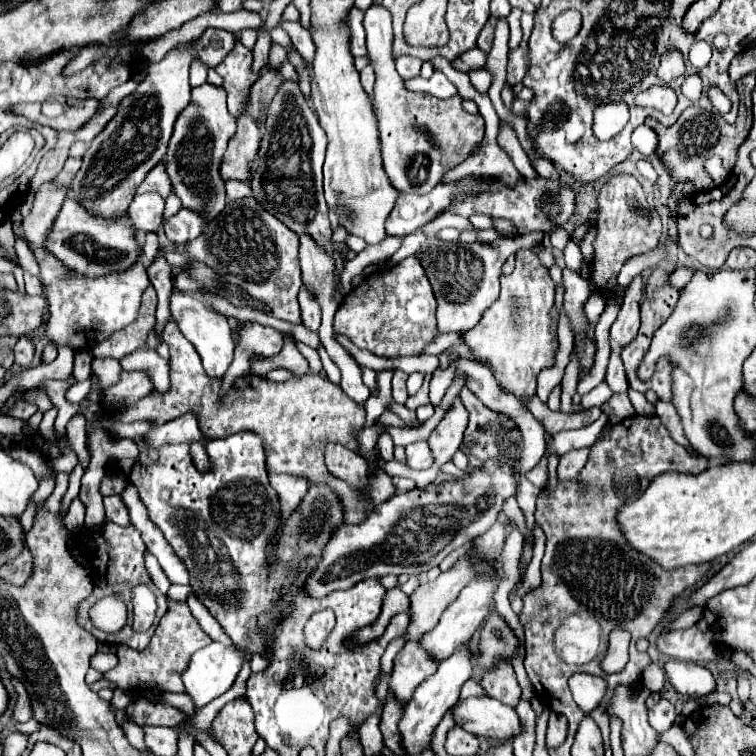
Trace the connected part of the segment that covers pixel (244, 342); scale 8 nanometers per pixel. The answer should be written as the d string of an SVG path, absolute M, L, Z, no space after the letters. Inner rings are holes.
M248 323L248 327L242 329L242 333L240 333L234 361L232 361L230 369L226 371L226 375L222 377L220 399L226 397L226 391L232 387L232 383L236 379L246 377L250 373L250 369L248 369L250 355L256 353L256 355L264 355L264 357L274 357L280 351L282 351L282 333L280 331L258 325L258 323Z

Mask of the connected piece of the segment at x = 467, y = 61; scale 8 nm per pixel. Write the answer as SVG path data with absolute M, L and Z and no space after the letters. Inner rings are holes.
M475 47L458 55L458 59L452 61L452 67L456 71L472 71L472 69L482 69L486 65L486 53L482 53L482 50Z

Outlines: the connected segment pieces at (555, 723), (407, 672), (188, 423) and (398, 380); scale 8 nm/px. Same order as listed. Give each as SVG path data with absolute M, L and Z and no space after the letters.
M550 713L550 721L548 721L548 733L546 733L546 747L554 749L560 747L566 739L566 731L568 731L568 723L564 715L558 713Z
M422 639L406 643L394 659L394 673L390 679L390 691L398 699L410 699L414 689L430 675L436 673L438 661L430 659L430 653L422 647Z
M192 411L180 415L174 421L158 425L150 433L146 433L146 441L150 445L192 443L196 439L198 439L198 415L194 415Z
M396 371L392 379L392 397L396 403L404 403L408 399L408 389L406 389L406 373Z

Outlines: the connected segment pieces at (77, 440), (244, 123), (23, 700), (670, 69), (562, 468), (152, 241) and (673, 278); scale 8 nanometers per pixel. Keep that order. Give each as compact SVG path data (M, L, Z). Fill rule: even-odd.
M74 415L66 425L66 435L70 439L70 447L78 453L78 459L80 459L82 467L86 469L88 467L88 459L84 459L84 457L88 457L88 451L84 447L84 443L86 443L86 419L82 415Z
M244 107L242 115L238 115L238 129L234 137L230 137L228 149L220 163L222 179L244 181L248 177L248 163L256 159L258 145L260 145L260 129L254 123L254 119L246 115L246 107Z
M18 693L18 703L14 707L14 717L20 723L26 723L28 719L32 719L32 715L30 715L30 695L28 693Z
M668 49L662 59L660 59L660 67L658 67L658 77L668 83L680 75L684 75L686 67L684 67L684 59L682 53L678 49Z
M590 447L576 449L576 451L570 451L568 455L562 455L558 464L558 478L562 481L576 479L580 475L582 467L586 465L586 455L588 453L590 453Z
M146 233L146 243L144 243L144 257L146 263L152 263L152 259L156 257L160 245L158 245L158 235L156 233Z
M688 267L674 269L674 271L672 271L672 275L670 275L670 285L672 285L672 287L676 287L676 289L682 289L682 287L690 281L692 273L694 273L694 269L688 269Z

